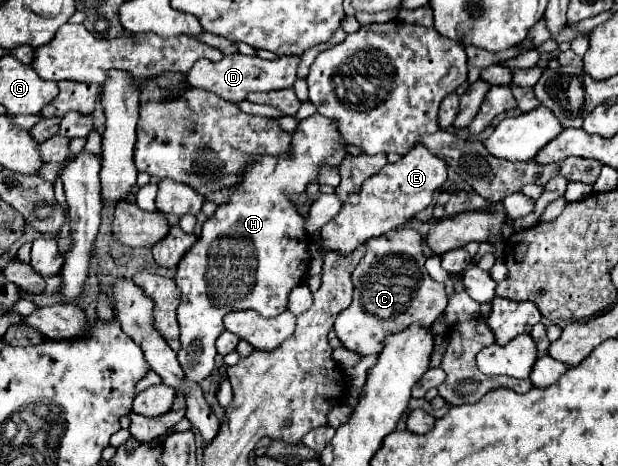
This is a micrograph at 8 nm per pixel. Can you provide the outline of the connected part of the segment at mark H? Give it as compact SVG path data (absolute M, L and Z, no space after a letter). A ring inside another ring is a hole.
M320 113L308 117L306 121L300 121L300 127L292 135L292 139L294 141L290 157L256 157L256 161L240 177L240 183L230 197L230 203L220 205L216 213L206 219L206 223L202 225L200 239L196 241L196 245L192 245L192 249L186 253L184 259L180 259L176 267L174 281L182 291L182 303L178 307L182 349L178 353L178 361L188 381L200 383L212 373L216 357L214 343L224 331L224 315L228 315L230 311L256 309L262 317L276 317L286 311L290 291L306 277L310 253L304 217L290 203L288 195L302 195L306 191L306 185L318 179L320 163L340 165L340 161L346 157L346 151L344 139L340 137L336 125L332 125L332 121L328 121L326 117L320 117Z

